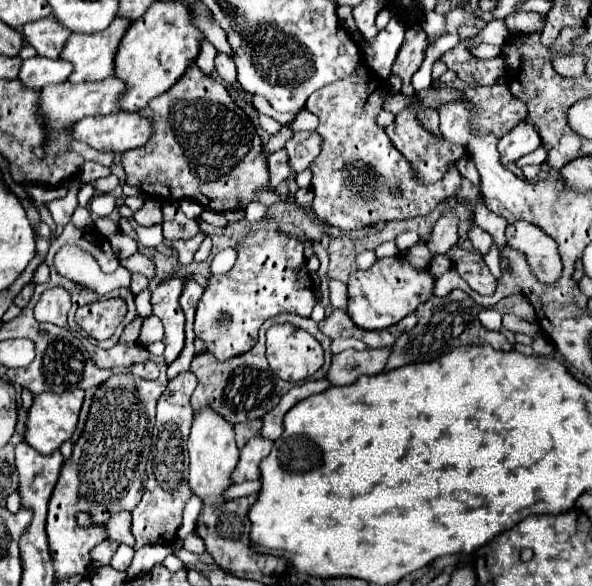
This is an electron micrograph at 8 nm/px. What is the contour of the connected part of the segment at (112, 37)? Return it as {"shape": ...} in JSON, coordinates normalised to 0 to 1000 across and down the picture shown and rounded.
{"shape":[[[198,29],[174,56],[123,56],[103,101],[127,111],[117,138],[171,138],[194,125],[194,94],[221,36]]]}

